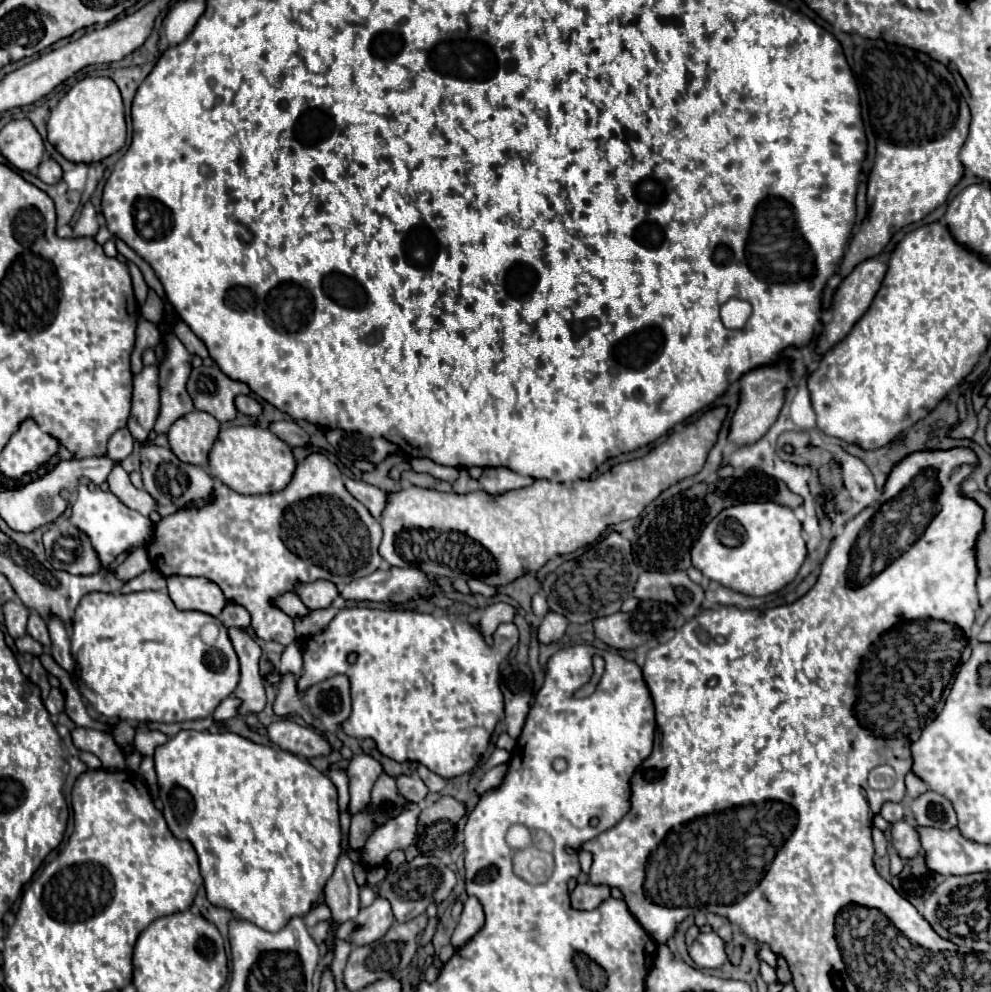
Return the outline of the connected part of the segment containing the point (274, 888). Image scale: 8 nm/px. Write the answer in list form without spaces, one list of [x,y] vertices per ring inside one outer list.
[[[179,731],[155,751],[163,817],[177,839],[189,839],[199,855],[207,899],[265,931],[279,931],[291,915],[305,917],[319,901],[341,855],[337,787],[301,757],[257,745],[235,733]]]

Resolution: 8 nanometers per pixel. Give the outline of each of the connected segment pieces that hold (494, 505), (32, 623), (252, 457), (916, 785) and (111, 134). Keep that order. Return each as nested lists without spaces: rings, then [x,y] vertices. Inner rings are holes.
[[[715,407],[683,431],[673,433],[649,455],[619,463],[599,477],[575,481],[571,487],[537,479],[531,487],[493,497],[485,491],[457,495],[413,485],[399,493],[389,493],[381,515],[383,541],[379,553],[393,567],[417,567],[433,577],[475,577],[493,587],[509,585],[525,573],[537,573],[555,555],[567,555],[591,545],[609,525],[639,517],[663,489],[697,475],[709,449],[717,443],[725,417],[727,407]],[[425,531],[431,535],[429,539],[423,539]]]
[[[33,611],[31,615],[29,615],[29,623],[27,623],[27,633],[35,639],[35,641],[39,641],[47,651],[49,651],[49,647],[51,647],[51,641],[49,641],[49,633],[47,633],[47,623]]]
[[[223,427],[209,453],[209,471],[241,495],[283,491],[283,487],[293,479],[295,467],[297,463],[291,447],[269,429],[261,427]]]
[[[913,773],[905,775],[905,787],[907,787],[907,795],[911,799],[915,799],[915,797],[919,797],[919,795],[923,795],[927,791],[927,785],[919,777],[915,777]]]
[[[87,77],[75,83],[57,103],[47,121],[47,141],[73,163],[93,163],[117,153],[127,139],[123,101],[115,81]]]

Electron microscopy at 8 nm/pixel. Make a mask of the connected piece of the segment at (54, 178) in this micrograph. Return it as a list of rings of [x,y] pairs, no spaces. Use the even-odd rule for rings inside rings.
[[[45,159],[41,161],[39,165],[39,171],[37,171],[37,177],[43,181],[43,183],[57,183],[61,179],[63,171],[61,167],[53,161],[53,159]]]

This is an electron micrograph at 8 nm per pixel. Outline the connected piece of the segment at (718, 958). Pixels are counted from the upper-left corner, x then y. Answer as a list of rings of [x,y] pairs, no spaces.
[[[699,933],[689,945],[691,959],[705,969],[715,969],[725,963],[725,943],[715,933]]]

